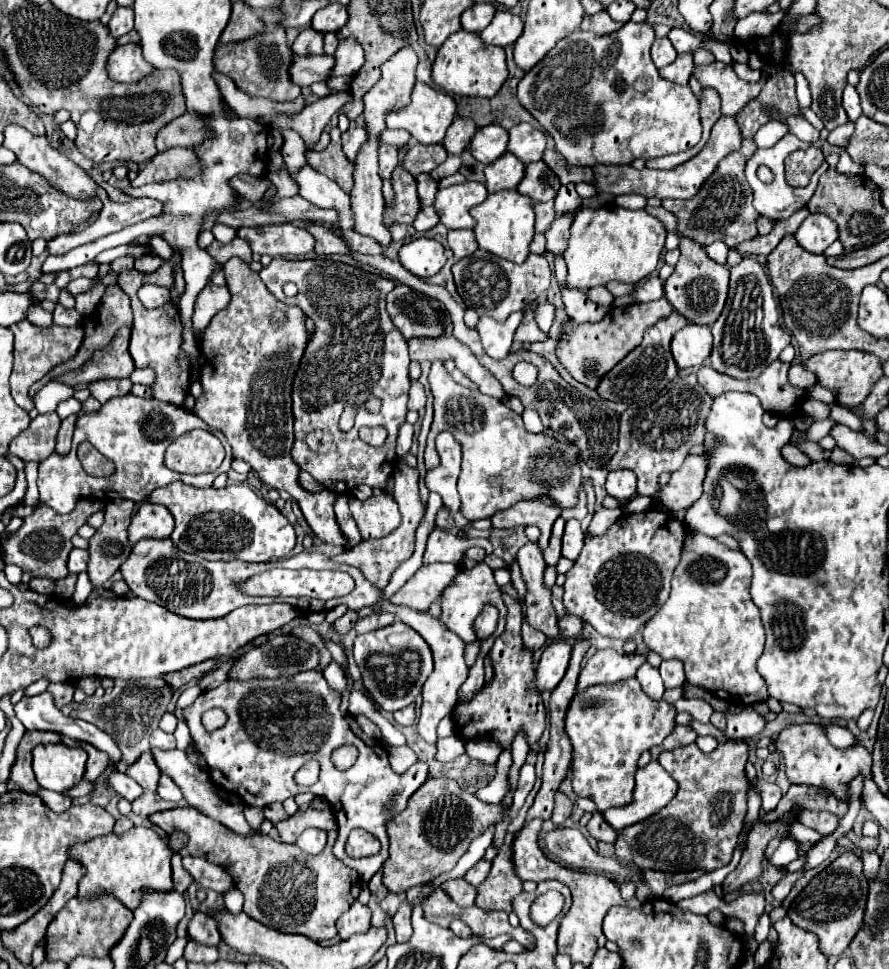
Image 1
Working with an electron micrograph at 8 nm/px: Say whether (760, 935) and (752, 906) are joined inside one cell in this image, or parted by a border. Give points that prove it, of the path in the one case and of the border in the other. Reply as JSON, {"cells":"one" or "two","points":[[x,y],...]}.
{"cells":"two","points":[[754,936],[756,924],[759,922],[760,916],[763,915],[764,912]]}

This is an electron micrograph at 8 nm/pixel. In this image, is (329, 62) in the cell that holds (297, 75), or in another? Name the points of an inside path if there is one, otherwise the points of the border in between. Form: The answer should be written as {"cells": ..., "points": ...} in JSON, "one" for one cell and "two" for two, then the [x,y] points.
{"cells":"one","points":[[298,68]]}

